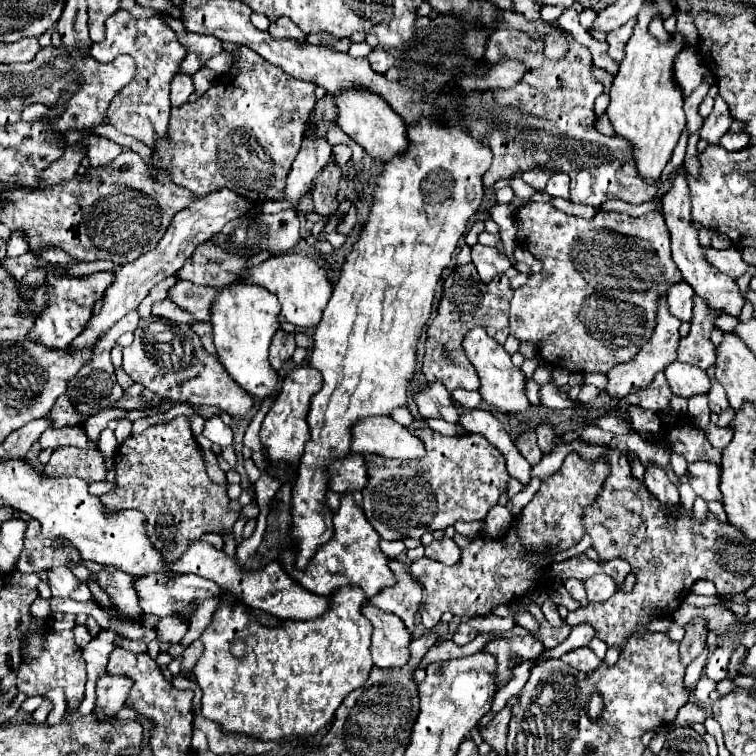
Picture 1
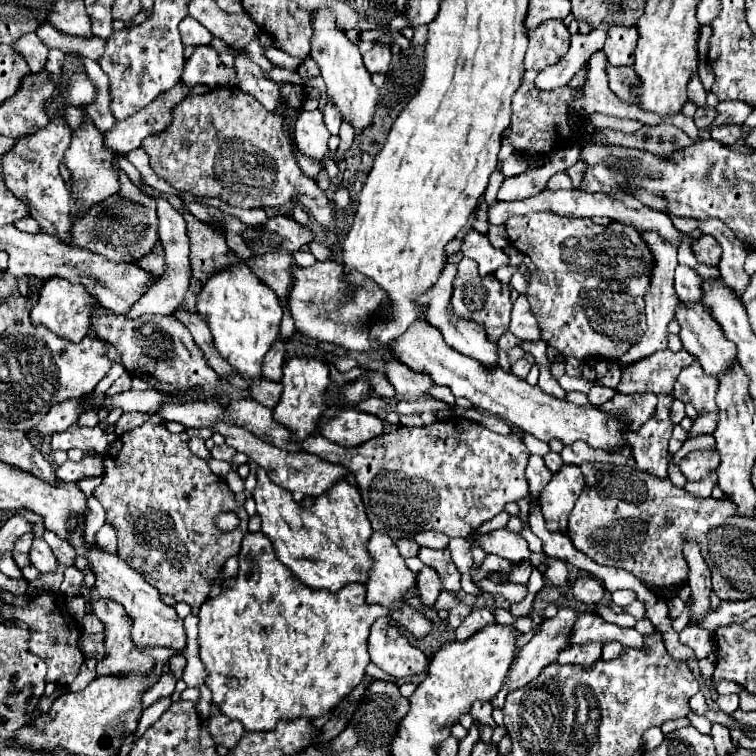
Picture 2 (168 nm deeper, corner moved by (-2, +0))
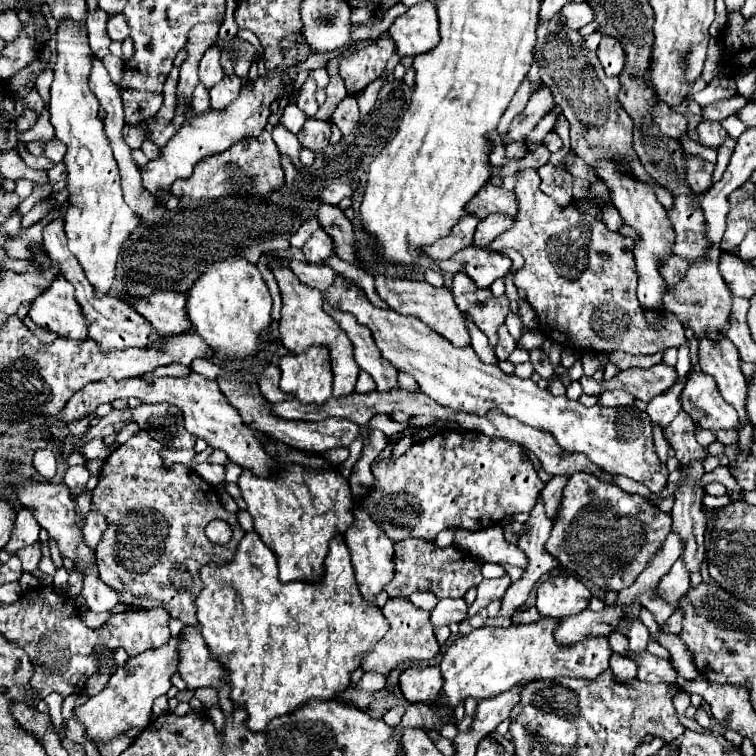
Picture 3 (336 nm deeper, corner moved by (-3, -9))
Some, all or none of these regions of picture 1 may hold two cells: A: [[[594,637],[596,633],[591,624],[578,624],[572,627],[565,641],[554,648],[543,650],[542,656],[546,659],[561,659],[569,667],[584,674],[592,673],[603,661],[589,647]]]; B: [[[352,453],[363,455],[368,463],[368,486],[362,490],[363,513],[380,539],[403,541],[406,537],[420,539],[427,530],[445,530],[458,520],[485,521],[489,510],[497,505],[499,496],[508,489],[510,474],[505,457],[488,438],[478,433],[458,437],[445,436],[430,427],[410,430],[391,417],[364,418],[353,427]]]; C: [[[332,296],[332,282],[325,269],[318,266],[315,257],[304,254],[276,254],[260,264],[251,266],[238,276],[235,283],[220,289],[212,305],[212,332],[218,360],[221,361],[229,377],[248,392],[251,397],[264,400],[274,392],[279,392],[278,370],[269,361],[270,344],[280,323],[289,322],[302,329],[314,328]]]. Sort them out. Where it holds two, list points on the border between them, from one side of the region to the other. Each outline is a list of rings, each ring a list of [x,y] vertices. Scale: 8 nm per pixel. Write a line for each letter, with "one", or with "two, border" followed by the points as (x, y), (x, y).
A: two, border (588, 647), (581, 646), (570, 649), (561, 658)
B: two, border (413, 429), (426, 449), (423, 457), (405, 460), (374, 454), (363, 456)
C: two, border (235, 282), (262, 285), (271, 292), (280, 305), (277, 317), (280, 322)

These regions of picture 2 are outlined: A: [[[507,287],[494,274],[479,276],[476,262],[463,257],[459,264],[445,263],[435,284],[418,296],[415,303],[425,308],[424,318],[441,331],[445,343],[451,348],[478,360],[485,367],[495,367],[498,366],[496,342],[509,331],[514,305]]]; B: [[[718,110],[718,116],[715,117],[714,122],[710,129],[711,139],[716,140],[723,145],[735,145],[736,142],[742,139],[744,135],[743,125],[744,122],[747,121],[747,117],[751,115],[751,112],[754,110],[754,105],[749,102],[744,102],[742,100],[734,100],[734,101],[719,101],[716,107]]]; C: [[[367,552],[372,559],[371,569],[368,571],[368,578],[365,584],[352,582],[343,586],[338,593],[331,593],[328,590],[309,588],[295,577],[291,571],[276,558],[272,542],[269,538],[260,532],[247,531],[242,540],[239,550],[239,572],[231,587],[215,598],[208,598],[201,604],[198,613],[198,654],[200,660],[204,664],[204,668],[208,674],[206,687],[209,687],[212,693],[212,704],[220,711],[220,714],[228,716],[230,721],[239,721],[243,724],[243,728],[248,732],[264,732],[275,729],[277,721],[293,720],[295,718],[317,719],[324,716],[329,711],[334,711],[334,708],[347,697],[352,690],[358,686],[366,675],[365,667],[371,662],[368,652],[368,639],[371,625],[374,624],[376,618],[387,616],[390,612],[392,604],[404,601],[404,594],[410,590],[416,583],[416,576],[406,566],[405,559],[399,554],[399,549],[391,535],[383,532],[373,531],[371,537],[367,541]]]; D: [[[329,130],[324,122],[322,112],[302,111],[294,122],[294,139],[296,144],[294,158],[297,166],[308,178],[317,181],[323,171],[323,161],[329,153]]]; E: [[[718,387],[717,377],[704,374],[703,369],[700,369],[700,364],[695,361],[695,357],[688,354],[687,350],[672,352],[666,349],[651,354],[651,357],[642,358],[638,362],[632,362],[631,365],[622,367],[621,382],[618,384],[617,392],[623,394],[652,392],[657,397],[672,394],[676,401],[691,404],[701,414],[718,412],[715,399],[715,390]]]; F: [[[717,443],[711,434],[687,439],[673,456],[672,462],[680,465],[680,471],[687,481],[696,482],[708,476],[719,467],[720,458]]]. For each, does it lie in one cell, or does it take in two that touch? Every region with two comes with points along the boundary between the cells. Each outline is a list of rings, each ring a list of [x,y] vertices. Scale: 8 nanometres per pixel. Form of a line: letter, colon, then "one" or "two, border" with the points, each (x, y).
A: two, border (456, 264), (451, 283), (450, 305), (460, 317), (480, 324), (485, 337), (495, 343)
B: two, border (712, 126), (724, 123), (735, 123), (742, 126)
C: two, border (365, 584), (364, 599), (366, 601), (380, 605), (386, 604), (389, 607)
D: two, border (295, 148), (305, 156), (322, 162)
E: two, border (694, 361), (678, 374), (673, 384), (672, 393)
F: two, border (716, 451), (710, 449), (689, 451), (679, 461), (680, 464)

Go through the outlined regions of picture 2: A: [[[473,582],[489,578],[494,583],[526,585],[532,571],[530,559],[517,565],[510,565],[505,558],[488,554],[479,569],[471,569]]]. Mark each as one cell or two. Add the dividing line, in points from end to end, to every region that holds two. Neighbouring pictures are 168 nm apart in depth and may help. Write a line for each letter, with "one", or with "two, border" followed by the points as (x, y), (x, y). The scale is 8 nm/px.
A: two, border (512, 565), (507, 571), (497, 569), (487, 577)

